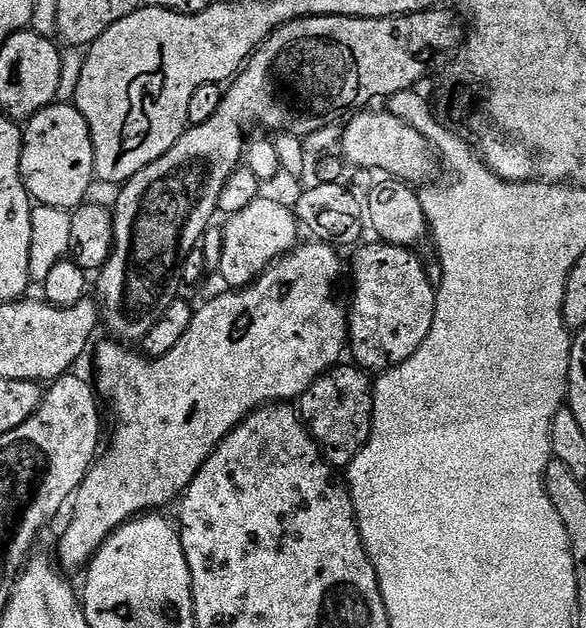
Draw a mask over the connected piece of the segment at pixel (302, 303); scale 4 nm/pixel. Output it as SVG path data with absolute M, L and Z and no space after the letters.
M320 241L302 242L293 248L287 255L276 259L268 269L253 280L248 287L244 289L229 289L224 293L226 295L217 295L214 299L209 299L200 308L194 310L191 325L187 325L187 333L183 333L179 345L175 345L175 349L171 349L171 353L167 353L158 359L150 359L144 354L138 353L136 350L130 349L128 346L122 345L117 341L108 341L109 343L98 342L97 356L94 357L93 363L97 366L97 383L95 382L95 390L102 400L105 399L109 403L113 403L113 407L117 410L117 428L113 431L113 440L109 443L109 452L102 454L100 458L94 462L89 471L85 474L85 479L77 487L77 490L71 500L71 508L73 507L73 520L65 527L65 532L61 535L61 540L57 543L57 555L60 566L66 572L73 571L76 567L84 568L89 560L93 558L105 539L112 533L118 531L126 521L138 518L146 513L156 512L158 509L165 509L169 502L176 500L185 494L185 490L191 485L191 481L195 477L195 473L199 473L199 469L207 461L207 457L211 457L211 453L217 448L224 439L236 429L239 424L250 415L251 412L257 411L260 407L265 407L268 403L280 403L282 401L300 400L301 394L308 387L320 379L325 372L330 371L332 367L338 366L342 362L341 354L346 354L348 335L348 316L346 308L341 308L341 303L337 300L337 286L341 283L341 259L338 248L328 243Z

